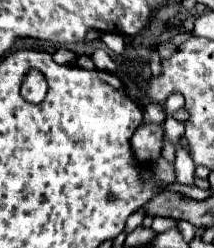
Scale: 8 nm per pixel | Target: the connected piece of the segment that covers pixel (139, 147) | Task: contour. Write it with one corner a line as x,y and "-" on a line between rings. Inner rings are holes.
140,125
132,135
132,151
138,161
156,161
164,143
162,125

